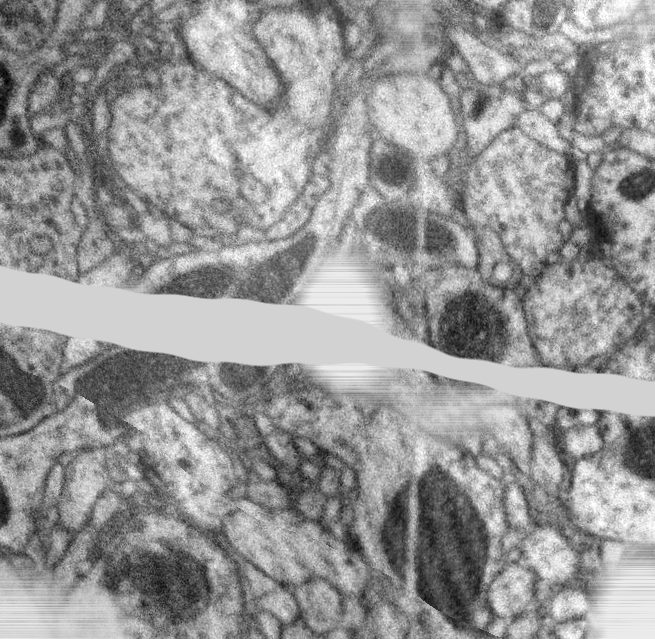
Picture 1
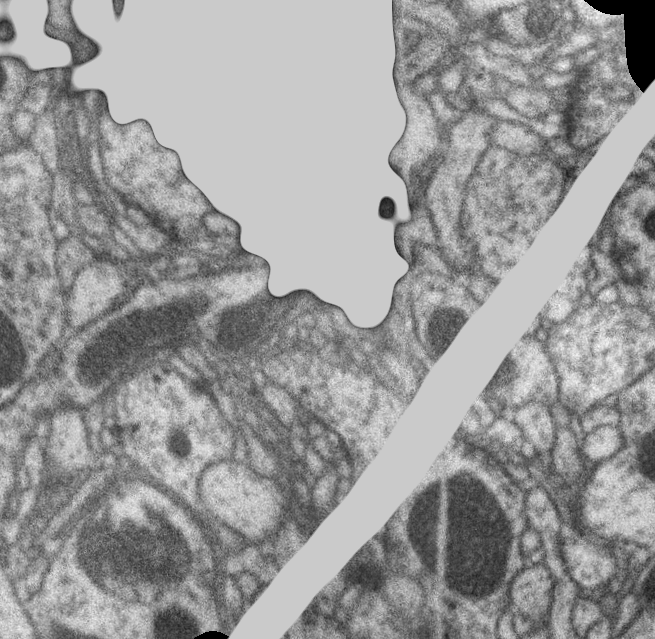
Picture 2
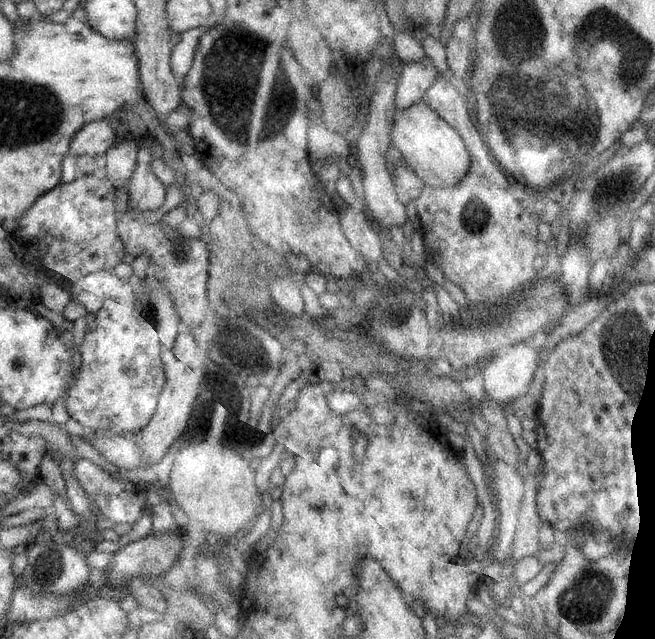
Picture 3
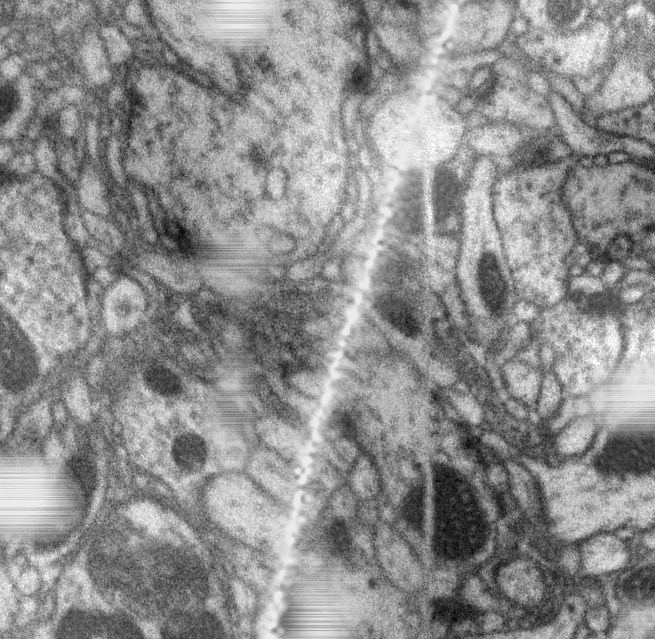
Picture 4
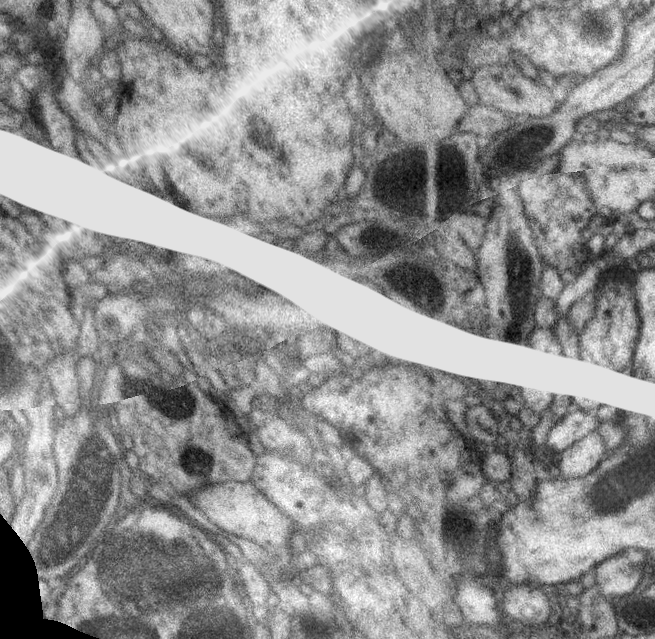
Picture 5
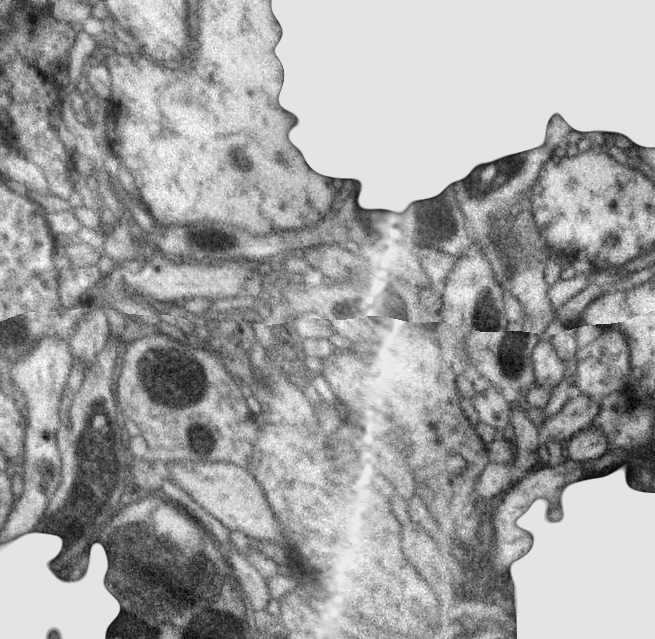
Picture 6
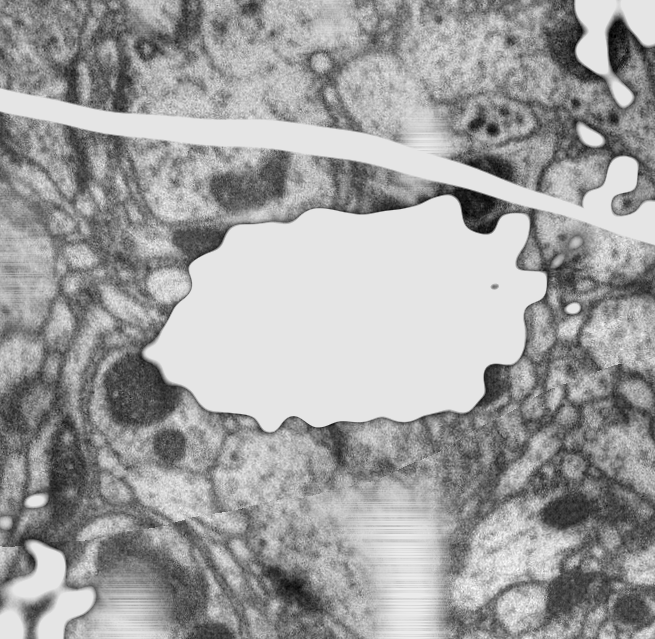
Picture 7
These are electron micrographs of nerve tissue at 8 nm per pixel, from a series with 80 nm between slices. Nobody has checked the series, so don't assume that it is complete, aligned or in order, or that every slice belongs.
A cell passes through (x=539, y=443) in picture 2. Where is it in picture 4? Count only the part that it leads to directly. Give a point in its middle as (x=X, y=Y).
(x=524, y=382)

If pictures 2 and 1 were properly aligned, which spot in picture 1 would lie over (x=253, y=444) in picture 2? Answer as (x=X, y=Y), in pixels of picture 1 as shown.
(x=256, y=480)

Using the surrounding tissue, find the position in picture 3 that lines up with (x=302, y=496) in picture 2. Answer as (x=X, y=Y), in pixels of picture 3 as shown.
(x=365, y=127)

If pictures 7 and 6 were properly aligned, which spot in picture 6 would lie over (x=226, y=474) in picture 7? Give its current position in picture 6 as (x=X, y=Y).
(x=254, y=462)

